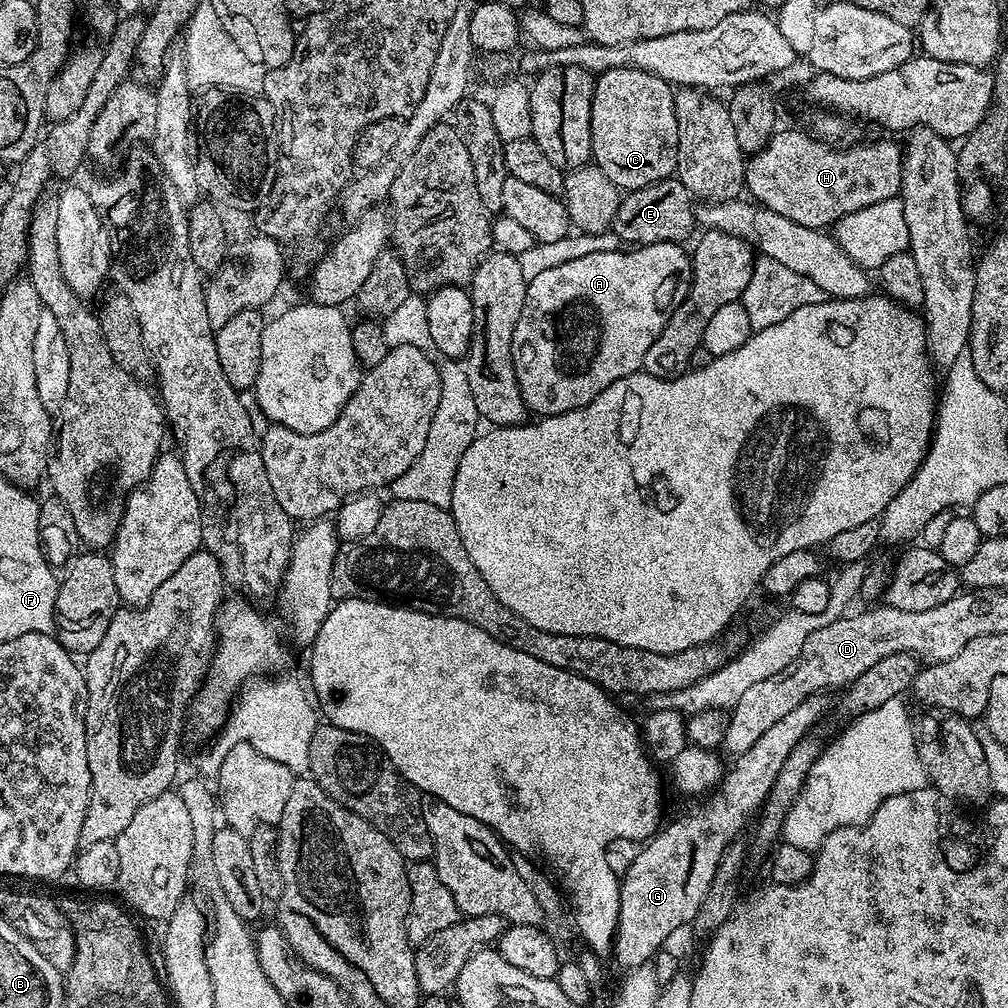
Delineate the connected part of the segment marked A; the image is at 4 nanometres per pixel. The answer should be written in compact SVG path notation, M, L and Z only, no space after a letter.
M654 242L633 247L628 252L588 252L585 256L576 256L573 260L564 260L561 264L552 264L544 268L536 277L528 280L526 302L522 306L522 314L518 314L518 322L512 328L510 347L512 350L512 365L516 371L516 381L522 390L522 398L529 409L537 417L557 416L570 410L585 408L606 386L618 382L618 378L626 378L630 374L641 371L644 367L646 350L654 346L654 338L662 334L673 308L684 299L692 283L692 258L689 249L683 243Z

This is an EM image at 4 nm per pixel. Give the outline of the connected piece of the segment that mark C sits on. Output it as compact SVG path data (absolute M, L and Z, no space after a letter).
M615 68L599 73L595 77L594 98L590 106L590 134L592 135L592 160L614 182L616 187L621 190L631 190L634 188L645 188L659 180L667 180L675 173L676 163L678 162L678 118L674 118L674 88L662 78L650 74L646 70L637 68Z

